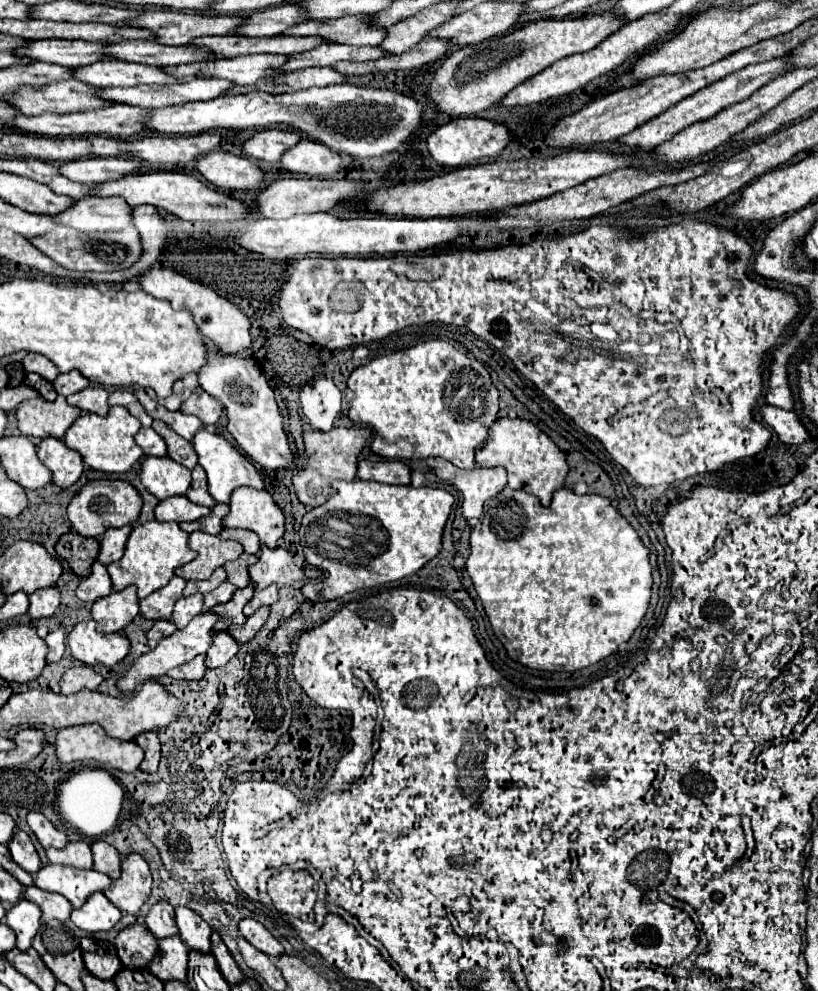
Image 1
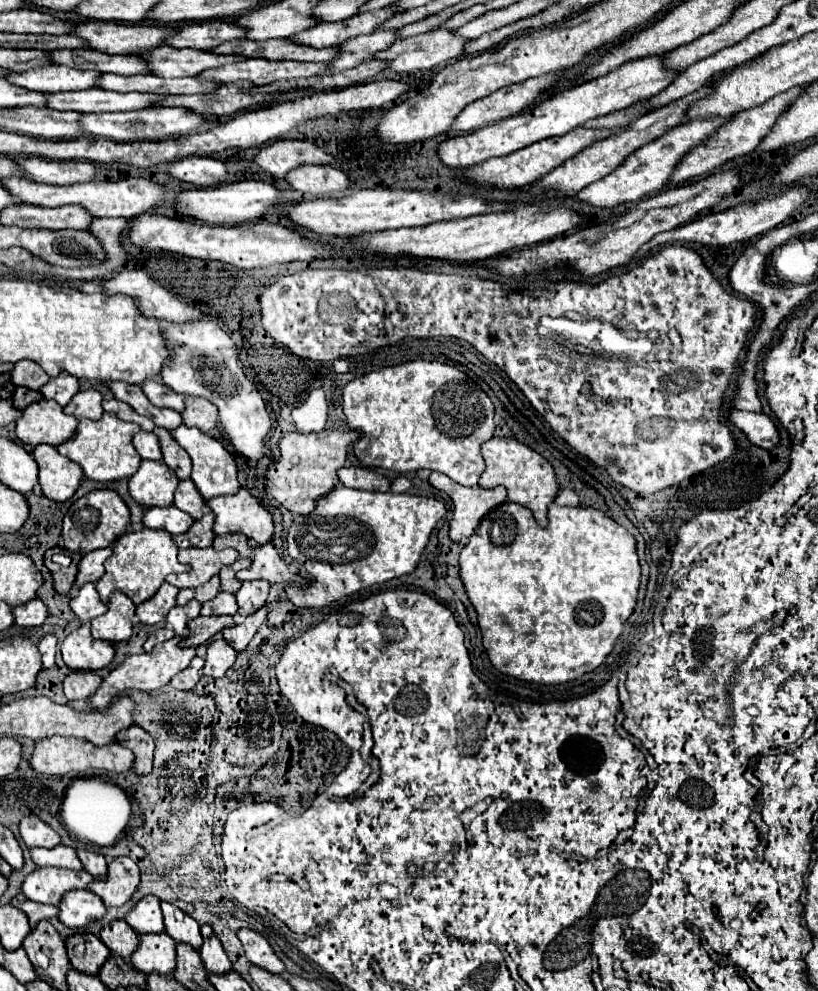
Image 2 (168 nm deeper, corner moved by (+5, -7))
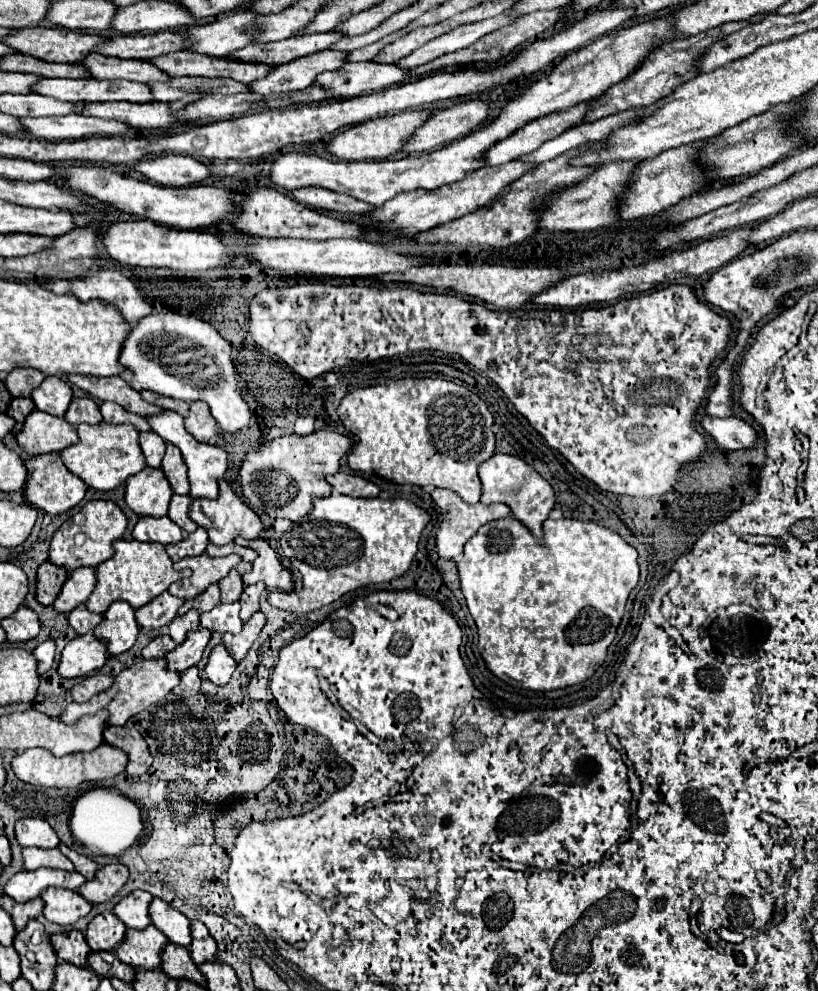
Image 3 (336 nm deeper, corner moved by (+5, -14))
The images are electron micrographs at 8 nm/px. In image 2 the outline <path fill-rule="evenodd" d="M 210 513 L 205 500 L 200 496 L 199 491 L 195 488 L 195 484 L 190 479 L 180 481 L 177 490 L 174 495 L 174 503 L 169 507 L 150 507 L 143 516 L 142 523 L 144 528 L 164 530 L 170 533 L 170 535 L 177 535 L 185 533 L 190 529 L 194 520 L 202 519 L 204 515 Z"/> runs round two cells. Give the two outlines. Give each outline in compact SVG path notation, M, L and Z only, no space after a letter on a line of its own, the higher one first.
M190 479L180 481L174 495L174 503L176 509L184 511L192 520L202 519L204 515L210 513L205 500L200 496L199 491L195 488L195 484Z
M175 505L169 507L150 507L143 516L142 523L144 528L164 530L170 535L185 533L190 529L194 520L187 513L175 508Z

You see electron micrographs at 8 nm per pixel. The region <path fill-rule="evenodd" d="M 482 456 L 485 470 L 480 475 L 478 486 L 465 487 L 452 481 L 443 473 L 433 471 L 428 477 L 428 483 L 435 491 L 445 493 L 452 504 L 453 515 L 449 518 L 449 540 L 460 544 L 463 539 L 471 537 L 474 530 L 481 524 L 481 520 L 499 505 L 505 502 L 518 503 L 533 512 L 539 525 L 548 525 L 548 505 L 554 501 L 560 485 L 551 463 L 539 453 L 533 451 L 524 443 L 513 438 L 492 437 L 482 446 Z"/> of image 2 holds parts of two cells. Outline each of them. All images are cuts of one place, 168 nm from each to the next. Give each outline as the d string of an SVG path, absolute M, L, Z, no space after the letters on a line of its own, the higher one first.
M493 436L490 441L486 441L482 446L482 456L486 467L480 475L478 486L483 489L502 486L507 490L508 502L527 507L539 525L546 527L548 505L554 501L560 489L551 463L524 443L504 437Z
M433 471L428 477L429 484L435 491L445 493L452 504L453 515L449 518L449 540L460 544L471 537L481 520L502 503L508 502L507 490L502 486L493 489L465 487L452 481L443 473Z

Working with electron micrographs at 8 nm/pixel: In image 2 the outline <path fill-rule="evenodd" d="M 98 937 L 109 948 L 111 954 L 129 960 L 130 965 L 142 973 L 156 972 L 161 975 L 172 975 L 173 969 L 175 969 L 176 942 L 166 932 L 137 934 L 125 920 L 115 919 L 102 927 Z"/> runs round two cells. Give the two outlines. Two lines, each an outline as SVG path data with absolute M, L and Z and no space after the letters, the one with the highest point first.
M115 919L110 921L108 925L102 927L98 937L109 948L111 954L118 955L126 960L130 959L139 946L137 932L125 920Z
M166 932L138 934L139 946L129 963L142 973L172 975L176 964L176 942Z

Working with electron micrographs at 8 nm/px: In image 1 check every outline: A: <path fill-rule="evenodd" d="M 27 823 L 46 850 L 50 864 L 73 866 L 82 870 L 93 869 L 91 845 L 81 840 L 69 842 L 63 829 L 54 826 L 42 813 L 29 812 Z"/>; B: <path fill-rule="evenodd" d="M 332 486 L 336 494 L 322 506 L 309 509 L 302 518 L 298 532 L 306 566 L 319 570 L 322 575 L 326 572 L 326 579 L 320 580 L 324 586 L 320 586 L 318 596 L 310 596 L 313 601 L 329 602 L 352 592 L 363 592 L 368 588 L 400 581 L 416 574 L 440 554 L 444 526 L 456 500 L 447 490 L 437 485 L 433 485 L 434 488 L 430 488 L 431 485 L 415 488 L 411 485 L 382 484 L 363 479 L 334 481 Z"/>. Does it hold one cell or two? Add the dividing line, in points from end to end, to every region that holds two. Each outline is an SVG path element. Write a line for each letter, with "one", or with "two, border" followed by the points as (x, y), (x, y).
A: two, border (70, 842), (59, 849), (56, 847), (44, 848)
B: one

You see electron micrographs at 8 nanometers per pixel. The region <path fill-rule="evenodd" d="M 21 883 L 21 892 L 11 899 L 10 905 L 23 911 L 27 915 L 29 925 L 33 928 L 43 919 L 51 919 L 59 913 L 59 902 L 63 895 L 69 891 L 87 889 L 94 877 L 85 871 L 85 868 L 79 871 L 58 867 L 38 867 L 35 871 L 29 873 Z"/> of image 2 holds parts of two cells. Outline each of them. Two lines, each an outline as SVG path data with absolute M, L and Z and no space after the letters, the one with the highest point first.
M38 867L21 883L24 898L36 903L59 906L61 898L69 891L87 889L94 877L85 871L58 867Z
M22 893L15 895L15 897L11 899L10 905L16 909L20 909L20 911L23 911L23 913L27 915L29 925L32 928L37 925L39 921L43 919L49 920L59 913L58 906L30 901L27 898L24 898Z

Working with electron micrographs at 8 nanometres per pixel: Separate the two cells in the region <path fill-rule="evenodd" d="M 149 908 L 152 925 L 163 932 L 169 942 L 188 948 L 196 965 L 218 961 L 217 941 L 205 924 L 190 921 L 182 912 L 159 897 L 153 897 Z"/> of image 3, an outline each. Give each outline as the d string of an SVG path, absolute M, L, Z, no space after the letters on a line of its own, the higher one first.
M153 897L149 908L152 925L163 932L169 942L188 949L191 947L191 921L187 916L159 897Z
M191 921L192 942L189 952L196 965L218 961L218 945L209 929L199 921Z

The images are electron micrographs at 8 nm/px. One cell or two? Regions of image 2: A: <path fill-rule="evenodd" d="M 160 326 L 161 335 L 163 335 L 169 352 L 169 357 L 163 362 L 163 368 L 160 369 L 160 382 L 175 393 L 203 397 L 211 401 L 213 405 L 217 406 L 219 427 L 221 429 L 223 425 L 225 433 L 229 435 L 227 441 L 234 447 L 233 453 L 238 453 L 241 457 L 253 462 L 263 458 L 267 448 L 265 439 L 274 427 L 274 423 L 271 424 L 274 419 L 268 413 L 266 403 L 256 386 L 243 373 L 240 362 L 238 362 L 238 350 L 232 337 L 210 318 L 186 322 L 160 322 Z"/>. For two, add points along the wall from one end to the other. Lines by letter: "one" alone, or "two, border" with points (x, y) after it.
A: one

